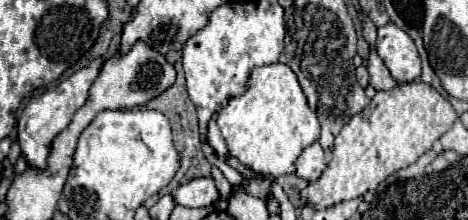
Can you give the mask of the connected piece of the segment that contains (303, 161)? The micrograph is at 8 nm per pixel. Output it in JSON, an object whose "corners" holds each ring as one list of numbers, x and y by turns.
{"corners":[[313,142,295,160,295,168,297,168,295,174,307,182,315,182,315,180,319,180,325,166,327,166,327,156,325,156,323,148,319,146,319,142]]}

